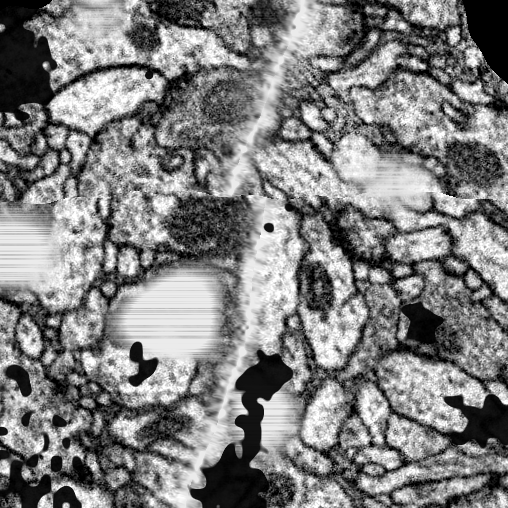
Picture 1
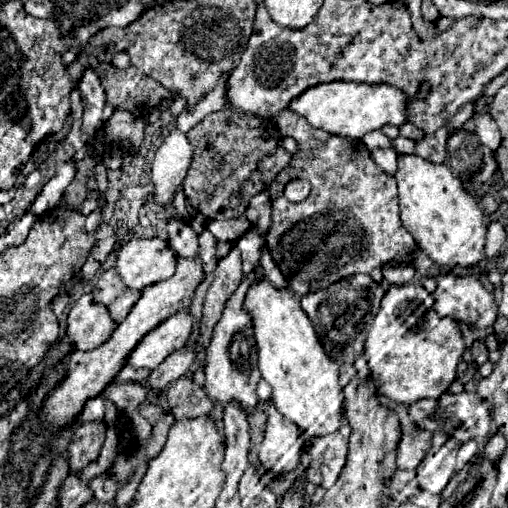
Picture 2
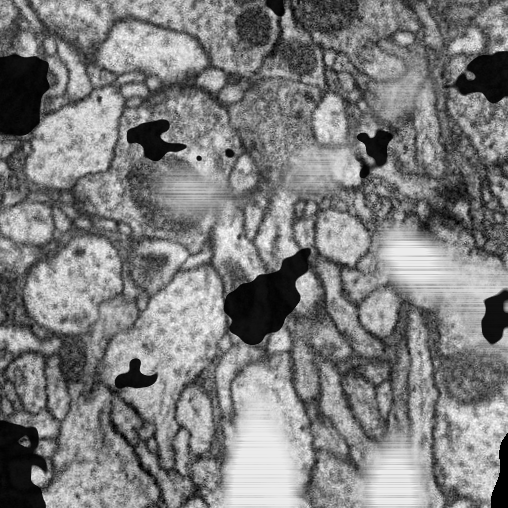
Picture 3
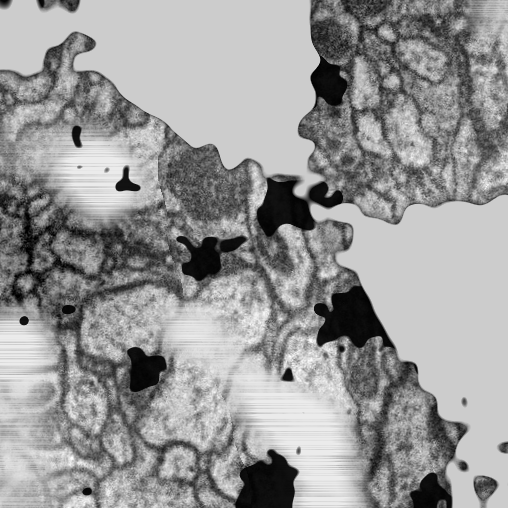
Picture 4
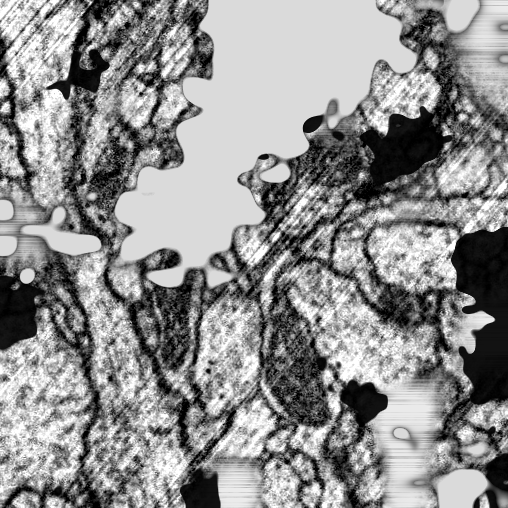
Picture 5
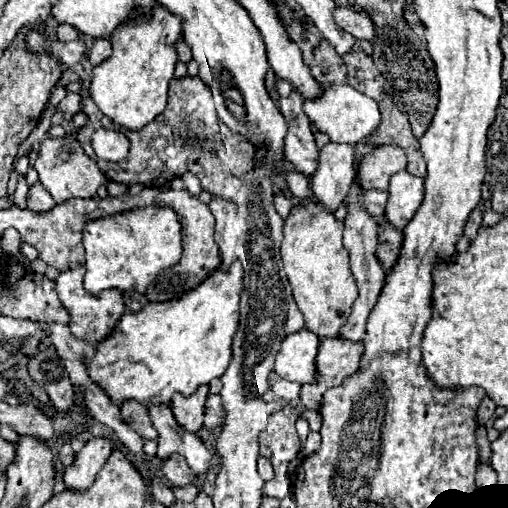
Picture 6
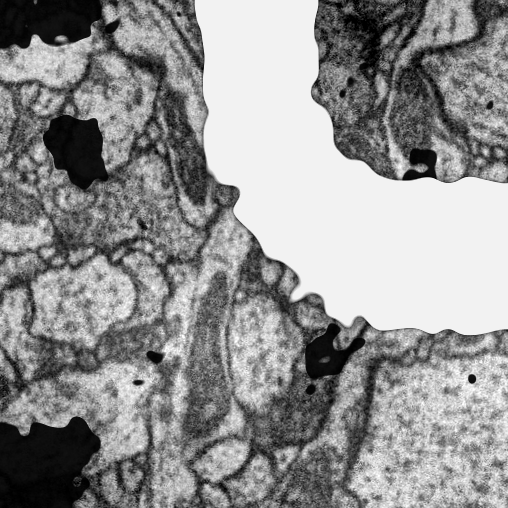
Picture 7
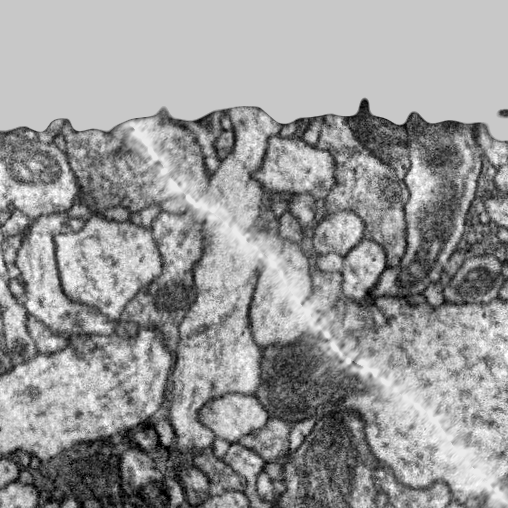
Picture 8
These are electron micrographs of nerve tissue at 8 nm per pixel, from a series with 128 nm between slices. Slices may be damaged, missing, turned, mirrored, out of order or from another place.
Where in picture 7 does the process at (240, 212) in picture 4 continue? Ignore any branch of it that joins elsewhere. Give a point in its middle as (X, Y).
(140, 203)

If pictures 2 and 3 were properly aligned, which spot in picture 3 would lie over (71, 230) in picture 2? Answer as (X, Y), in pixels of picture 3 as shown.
(432, 222)

